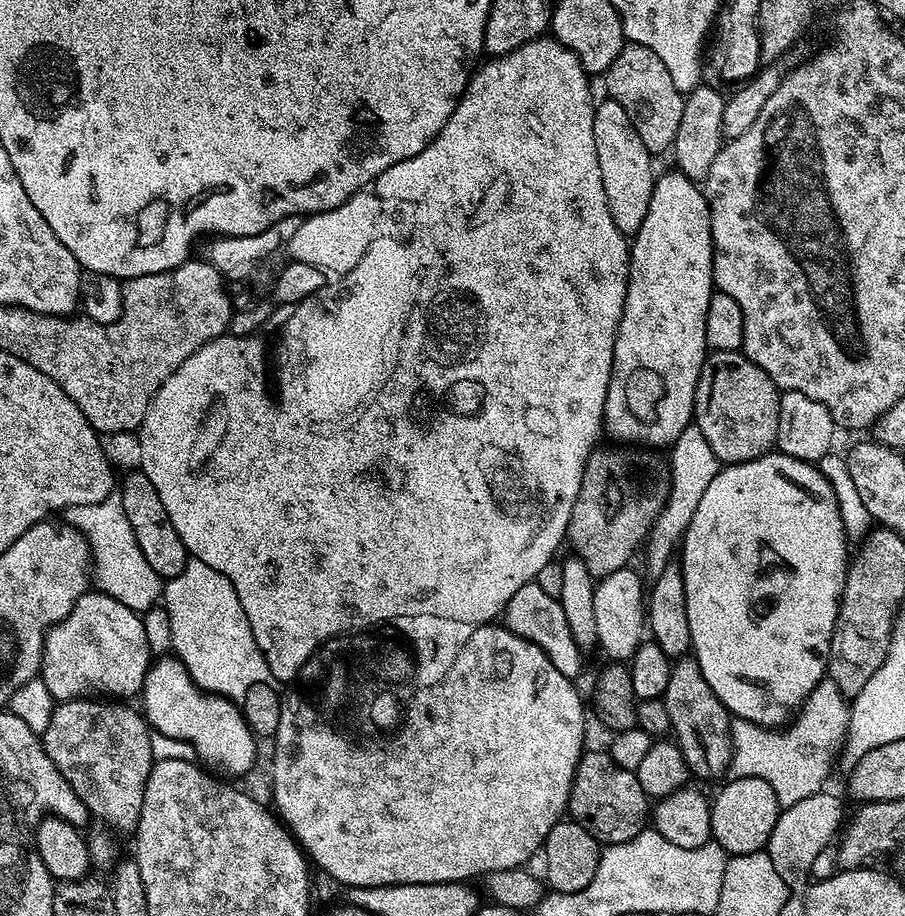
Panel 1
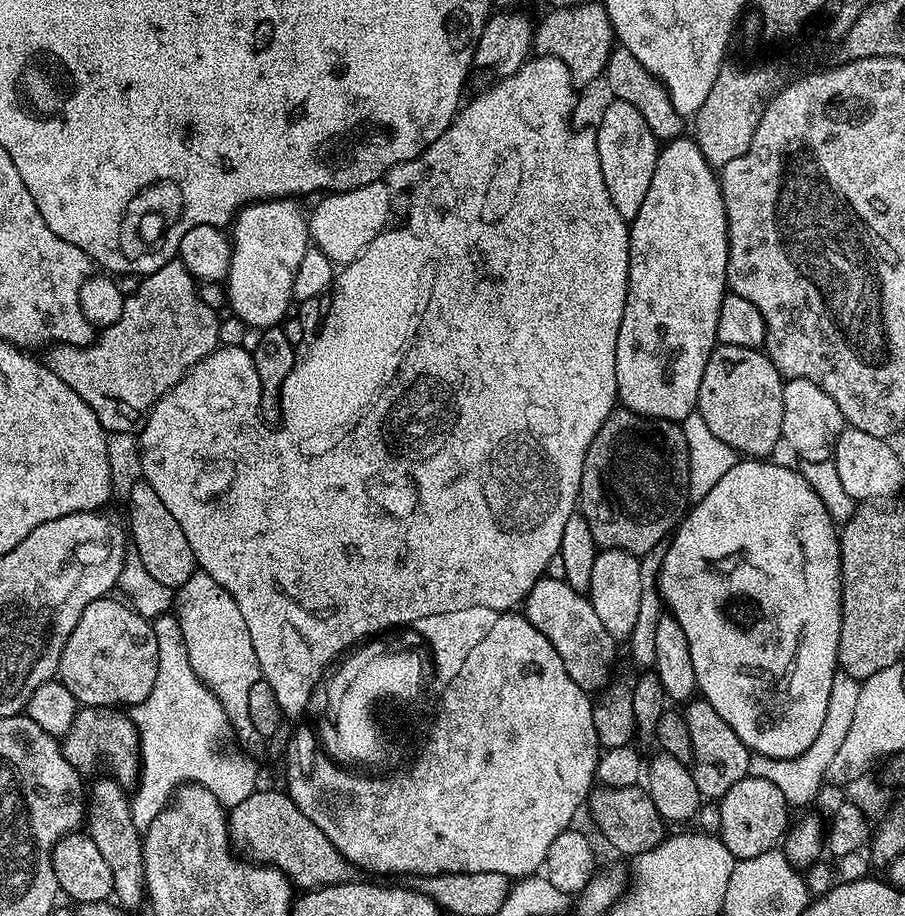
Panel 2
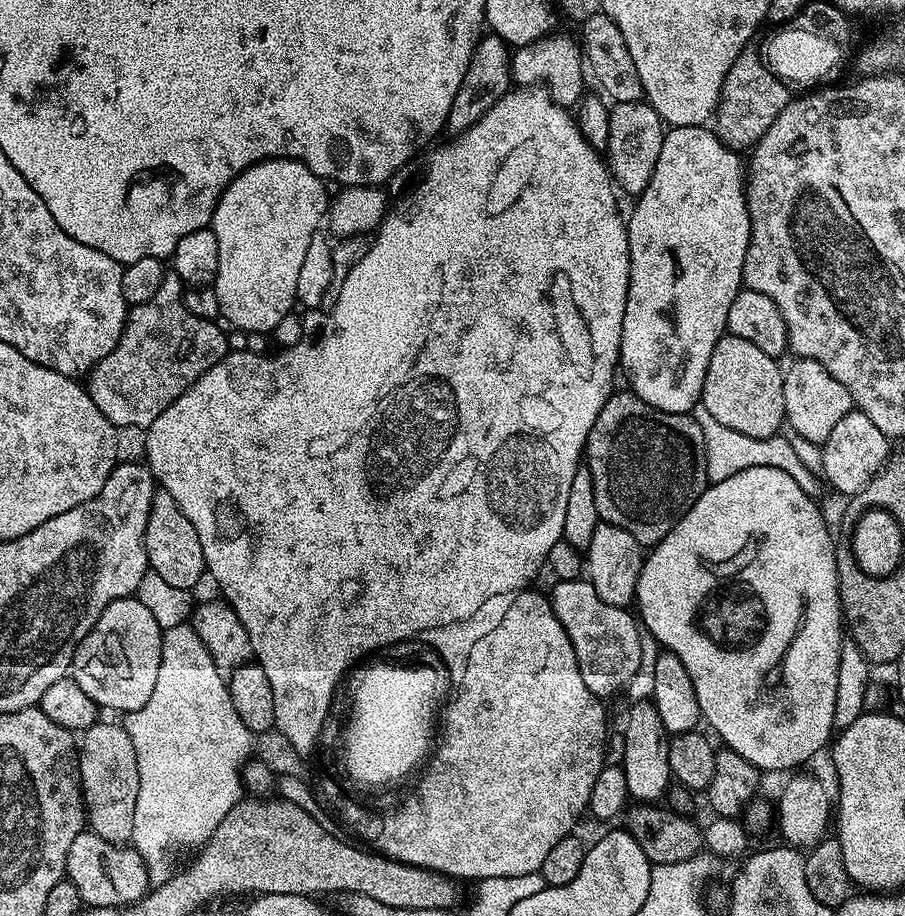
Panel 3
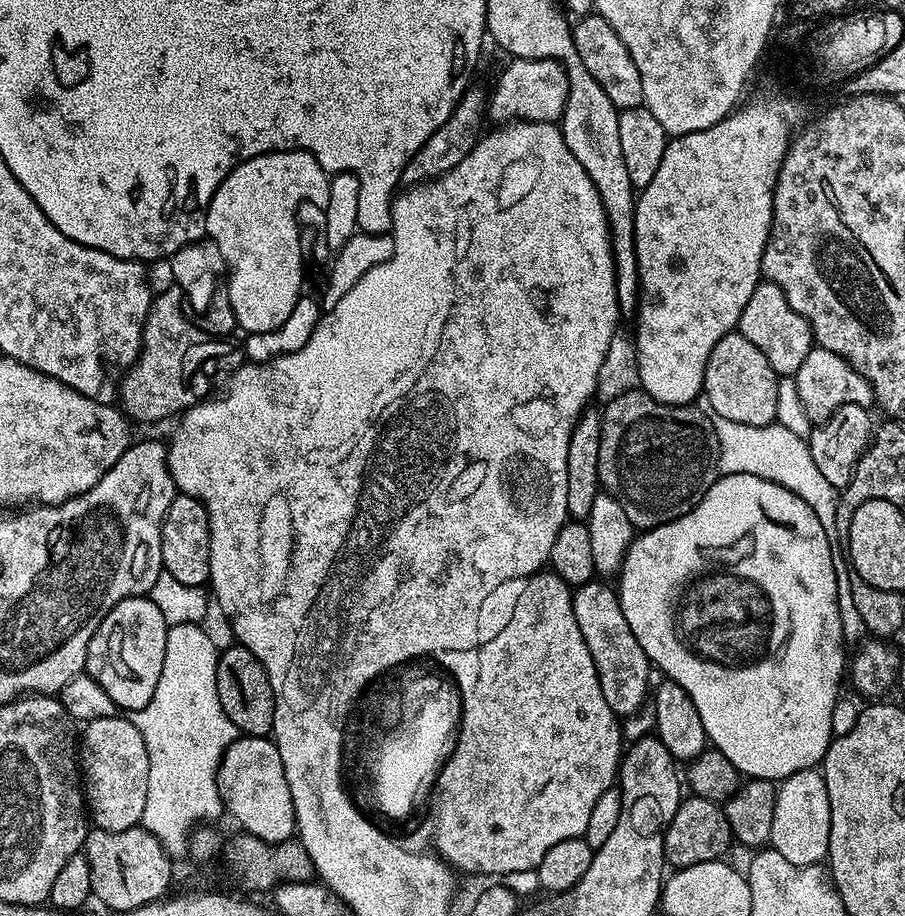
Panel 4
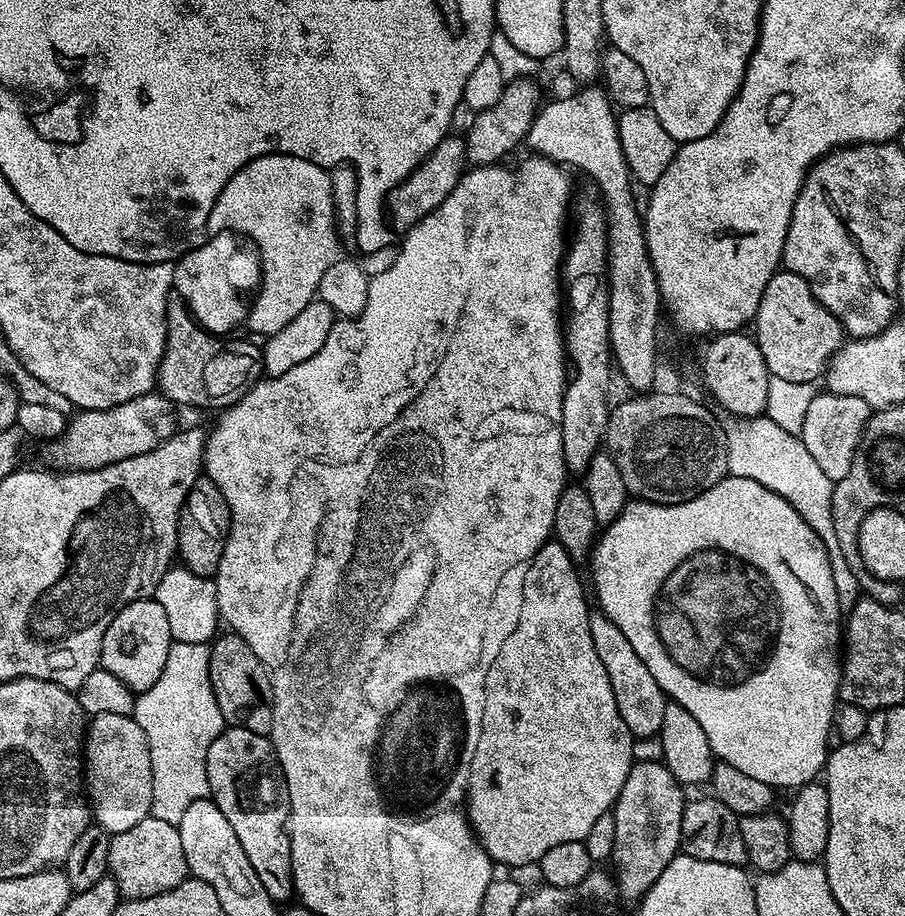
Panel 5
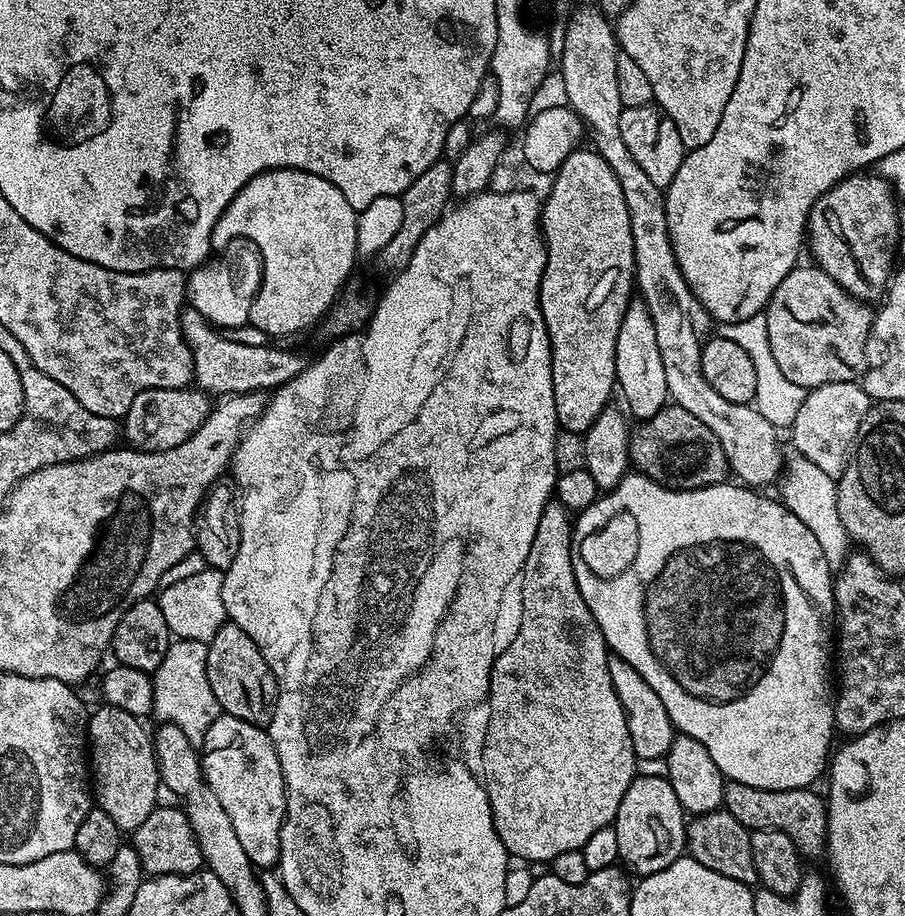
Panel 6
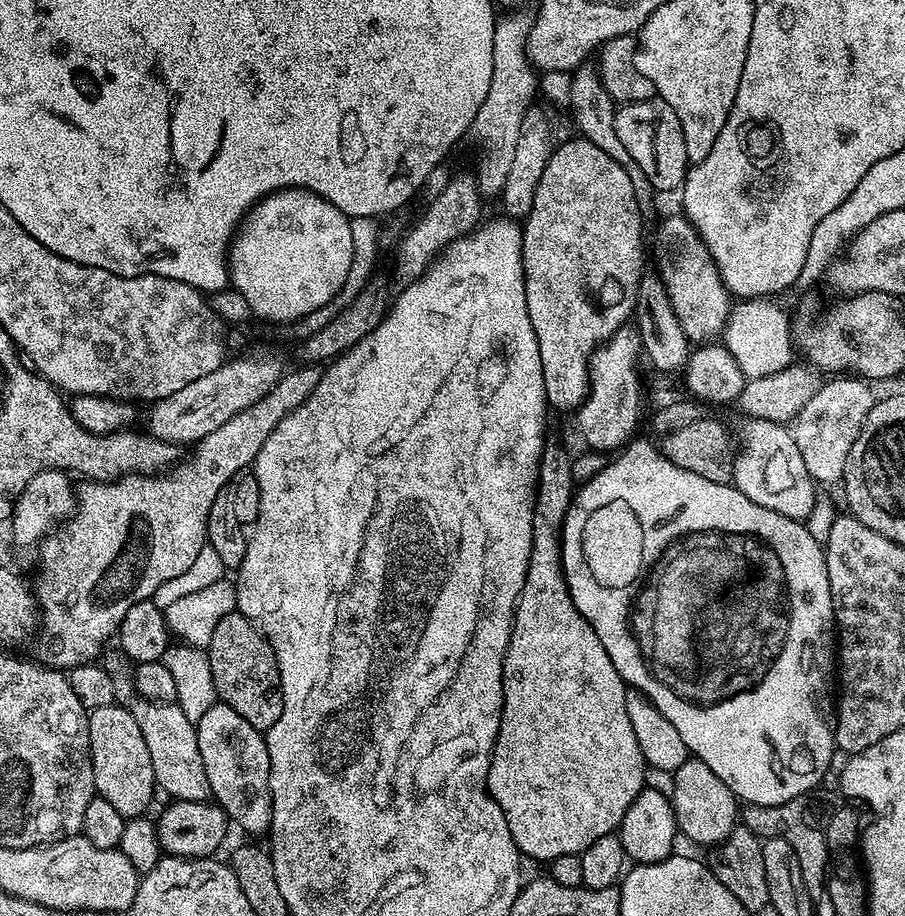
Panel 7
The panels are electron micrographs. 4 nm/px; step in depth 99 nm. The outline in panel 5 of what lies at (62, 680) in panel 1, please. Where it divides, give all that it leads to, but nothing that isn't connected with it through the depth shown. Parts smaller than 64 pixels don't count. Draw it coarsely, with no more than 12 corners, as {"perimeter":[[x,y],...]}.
{"perimeter":[[135,600],[106,626],[100,667],[145,692],[173,642],[166,610]]}

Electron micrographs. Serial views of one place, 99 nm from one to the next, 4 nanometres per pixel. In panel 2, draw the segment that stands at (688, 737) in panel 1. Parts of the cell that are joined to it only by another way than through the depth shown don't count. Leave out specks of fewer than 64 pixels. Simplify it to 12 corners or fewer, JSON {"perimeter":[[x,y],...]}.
{"perimeter":[[703,698],[683,705],[705,801],[749,775],[748,748]]}

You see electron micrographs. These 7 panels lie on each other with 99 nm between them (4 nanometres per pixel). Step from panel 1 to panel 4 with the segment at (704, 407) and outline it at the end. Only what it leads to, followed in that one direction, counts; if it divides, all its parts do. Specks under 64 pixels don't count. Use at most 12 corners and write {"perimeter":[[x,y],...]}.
{"perimeter":[[739,330],[710,350],[703,391],[715,415],[777,419],[779,379]]}

